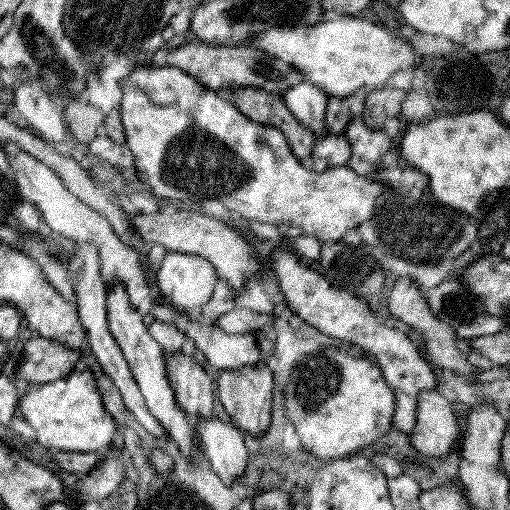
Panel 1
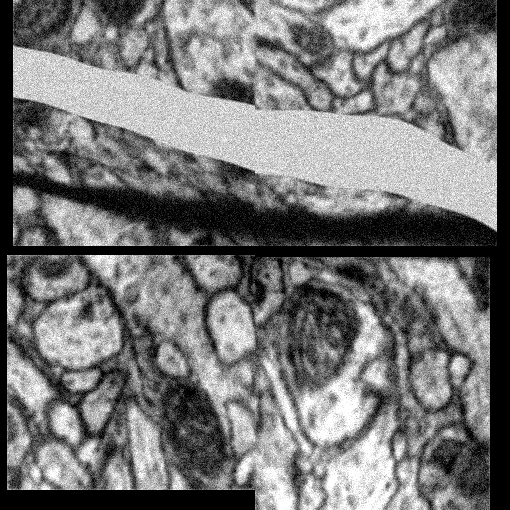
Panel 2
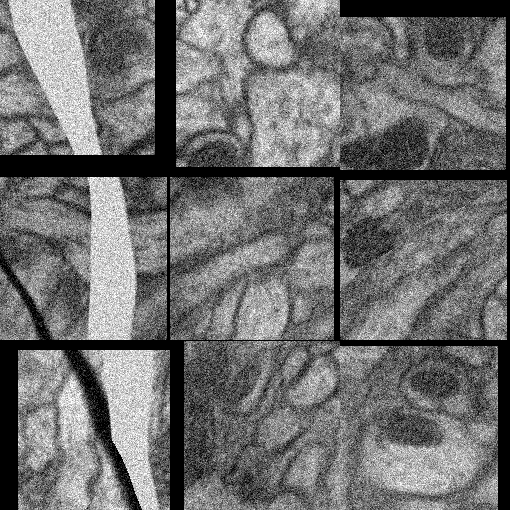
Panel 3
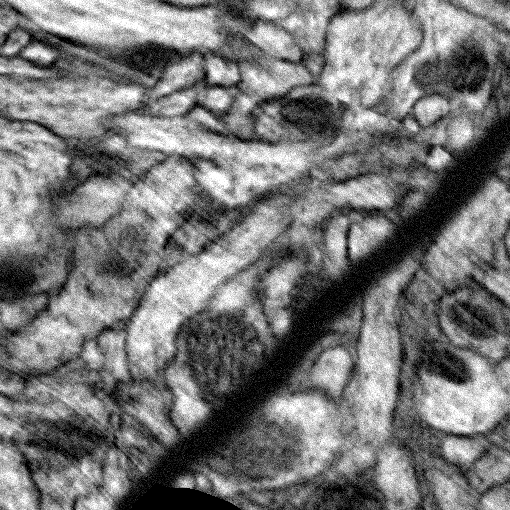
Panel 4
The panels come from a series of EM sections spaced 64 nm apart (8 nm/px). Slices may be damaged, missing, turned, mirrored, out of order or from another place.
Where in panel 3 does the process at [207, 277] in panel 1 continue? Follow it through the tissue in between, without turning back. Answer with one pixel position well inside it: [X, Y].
[265, 310]

